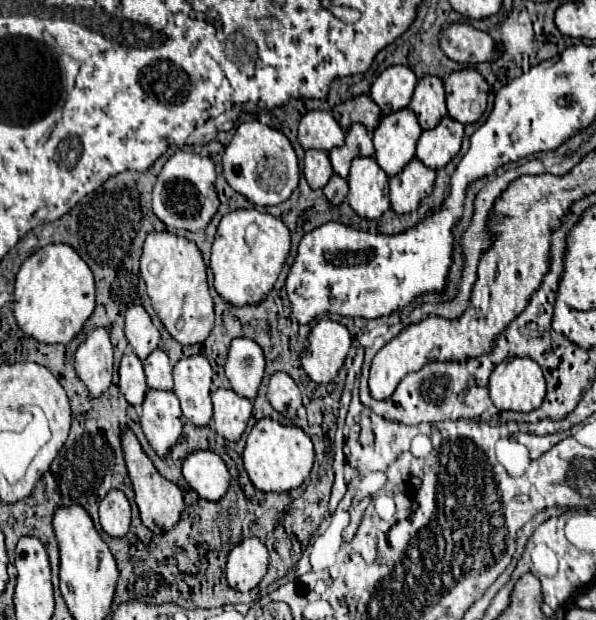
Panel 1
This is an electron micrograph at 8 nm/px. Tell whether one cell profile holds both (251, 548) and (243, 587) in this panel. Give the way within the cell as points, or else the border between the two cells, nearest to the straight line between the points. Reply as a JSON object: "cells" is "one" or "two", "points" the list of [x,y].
{"cells":"one","points":[[255,567]]}

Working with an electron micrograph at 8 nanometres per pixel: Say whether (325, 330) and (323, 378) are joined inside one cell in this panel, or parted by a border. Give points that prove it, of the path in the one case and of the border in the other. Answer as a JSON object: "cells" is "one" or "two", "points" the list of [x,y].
{"cells":"one","points":[[322,354]]}

